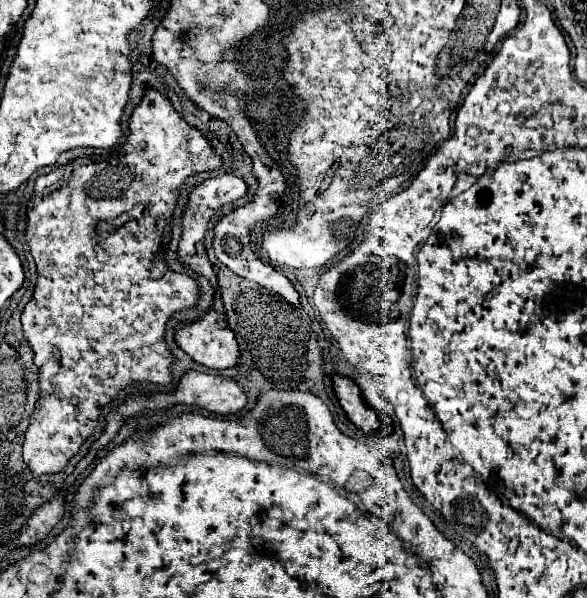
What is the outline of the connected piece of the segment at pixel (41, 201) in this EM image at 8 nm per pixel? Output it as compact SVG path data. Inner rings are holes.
M148 89L144 99L140 101L140 105L134 109L132 119L130 119L130 135L126 139L126 143L122 143L114 153L108 153L106 159L102 163L96 165L88 165L88 169L84 169L86 173L86 183L82 179L78 181L62 181L62 185L56 189L56 193L48 193L48 191L38 191L30 205L28 205L28 217L26 217L26 241L30 247L30 253L36 261L36 271L38 271L38 279L36 279L36 287L34 287L34 295L32 299L26 303L24 313L22 313L22 329L24 329L24 337L28 339L28 345L34 351L34 365L38 367L40 375L38 375L38 385L40 385L40 399L34 407L34 413L30 417L30 425L22 443L24 449L24 461L32 473L34 479L40 479L44 475L56 475L62 473L64 467L68 465L68 461L76 455L76 451L82 447L82 443L96 431L98 425L98 417L102 415L104 405L112 403L118 393L126 387L132 387L136 383L154 383L154 385L170 385L172 383L172 373L170 367L174 363L174 355L170 353L166 341L164 341L164 333L166 333L166 321L186 309L186 307L196 307L200 301L200 287L198 281L192 279L190 275L184 273L176 273L172 271L166 261L160 257L160 237L162 231L158 227L158 219L166 219L166 229L170 231L172 219L174 219L174 209L178 203L178 195L180 195L180 187L184 185L184 181L192 175L200 172L214 171L222 167L222 157L214 151L214 147L208 143L208 139L192 125L188 125L174 109L172 101L168 95L164 95L158 89ZM136 205L144 205L142 207L142 215L140 217L132 217L130 211Z

